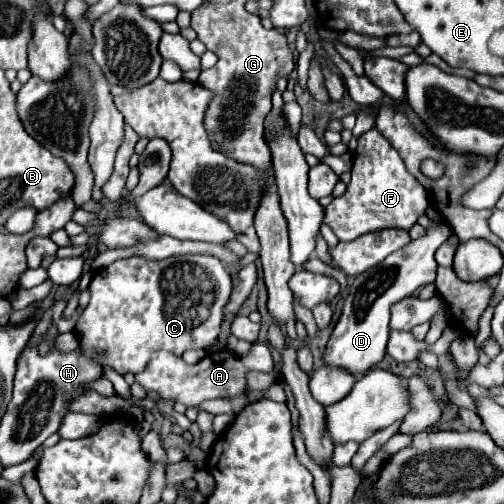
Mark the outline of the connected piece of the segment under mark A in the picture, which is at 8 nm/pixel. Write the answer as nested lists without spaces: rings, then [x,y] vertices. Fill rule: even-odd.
[[[254,344],[248,356],[236,356],[230,350],[216,352],[212,356],[206,356],[194,366],[188,366],[180,356],[174,356],[172,352],[156,352],[152,360],[148,362],[146,370],[136,374],[136,382],[146,392],[158,392],[160,398],[174,398],[176,402],[182,402],[186,406],[198,406],[204,400],[210,398],[232,398],[238,394],[244,394],[246,386],[246,372],[258,370],[258,372],[270,372],[274,368],[274,360],[270,354],[270,348],[264,344]]]

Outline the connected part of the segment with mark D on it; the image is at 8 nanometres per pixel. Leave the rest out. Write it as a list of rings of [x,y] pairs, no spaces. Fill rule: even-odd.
[[[440,222],[430,226],[424,236],[410,240],[404,248],[390,254],[382,264],[362,272],[354,278],[348,288],[348,296],[344,300],[344,308],[340,320],[336,322],[322,360],[326,366],[342,368],[354,376],[366,374],[372,366],[376,366],[386,354],[386,342],[390,332],[390,306],[406,296],[412,296],[418,288],[436,280],[436,248],[446,242],[452,234],[448,222]]]

